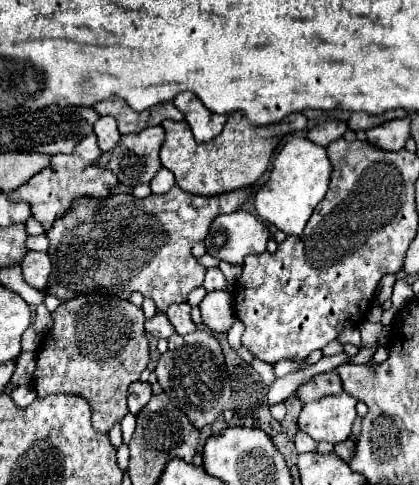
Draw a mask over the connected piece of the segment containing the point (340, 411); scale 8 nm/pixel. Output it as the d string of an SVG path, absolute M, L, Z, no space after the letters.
M345 392L305 404L295 422L297 430L307 432L315 442L345 442L351 434L353 420L357 416L355 404L357 400Z

